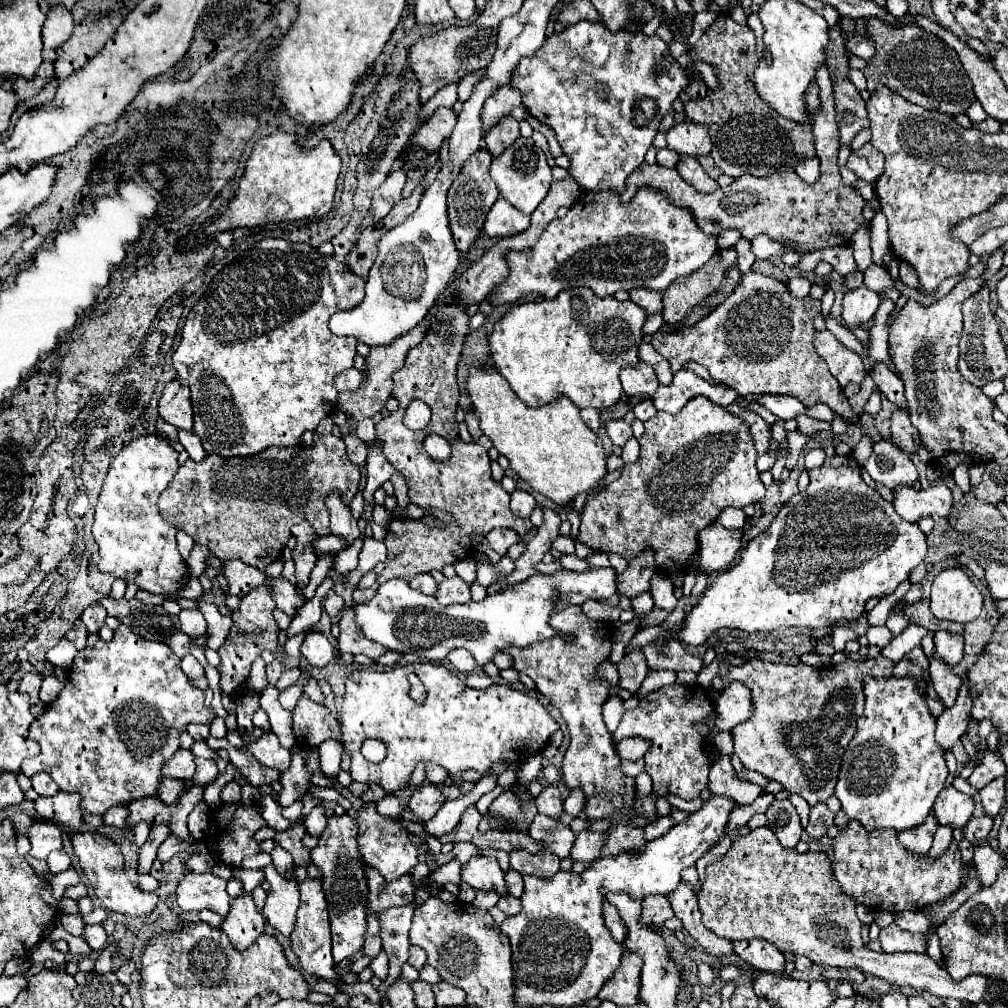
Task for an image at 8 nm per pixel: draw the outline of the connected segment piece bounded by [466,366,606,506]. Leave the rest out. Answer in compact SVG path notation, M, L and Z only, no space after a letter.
M494 366L470 368L466 390L480 416L484 434L510 460L510 468L536 492L566 506L576 494L600 488L606 474L606 452L596 434L582 422L580 408L570 398L558 396L550 404L530 408L510 390Z

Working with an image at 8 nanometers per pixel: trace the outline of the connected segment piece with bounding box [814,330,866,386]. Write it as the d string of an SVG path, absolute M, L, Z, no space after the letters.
M816 330L814 334L814 348L816 354L828 364L832 376L842 384L850 384L850 382L862 382L866 370L862 364L860 354L848 350L830 330Z

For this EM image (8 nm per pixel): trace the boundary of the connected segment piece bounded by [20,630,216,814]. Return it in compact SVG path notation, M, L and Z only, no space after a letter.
M114 630L110 644L98 640L90 650L76 654L66 686L30 726L30 738L40 744L40 754L26 758L20 772L24 776L48 772L60 790L82 794L82 810L104 814L114 804L128 804L134 798L156 794L162 778L160 766L180 748L178 738L186 726L190 722L210 724L214 718L214 710L204 706L204 692L184 674L170 646L146 640L132 630Z

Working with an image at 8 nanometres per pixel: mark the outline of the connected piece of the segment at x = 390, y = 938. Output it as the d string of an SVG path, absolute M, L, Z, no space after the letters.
M416 900L408 902L406 906L392 907L390 910L384 910L380 914L382 946L384 946L384 950L388 954L388 960L390 960L388 978L380 986L382 992L386 992L392 986L392 982L396 982L400 978L402 964L408 960L408 948L410 948L408 932L410 932L414 910L416 910Z

